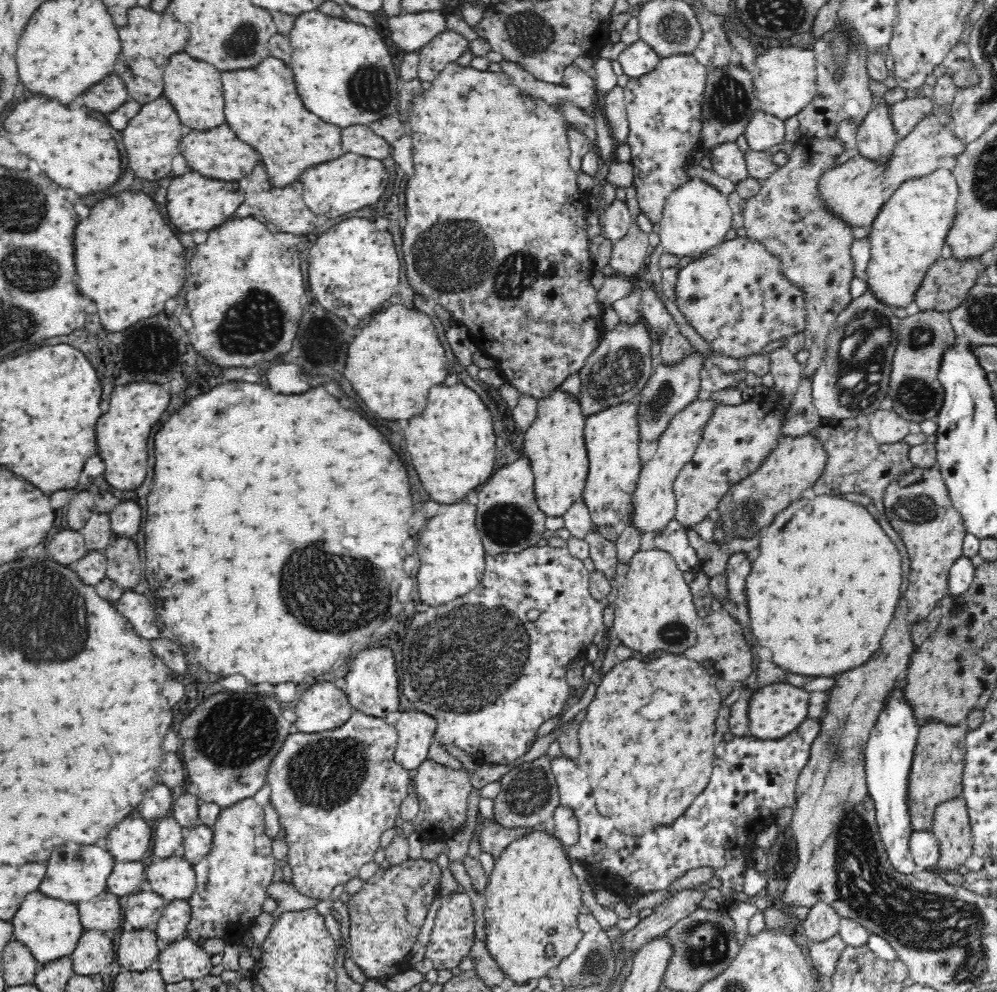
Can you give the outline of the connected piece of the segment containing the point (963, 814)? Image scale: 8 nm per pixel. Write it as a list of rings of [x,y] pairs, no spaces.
[[[961,796],[936,808],[932,832],[939,842],[938,868],[942,872],[958,872],[972,856],[974,846],[967,806]]]

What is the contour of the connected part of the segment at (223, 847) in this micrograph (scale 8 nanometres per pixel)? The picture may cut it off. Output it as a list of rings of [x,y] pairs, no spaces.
[[[253,797],[223,808],[214,823],[210,852],[193,865],[196,888],[191,898],[191,919],[187,933],[194,941],[199,938],[221,938],[228,944],[241,944],[243,936],[262,912],[268,886],[276,870],[272,856],[274,842],[264,832],[265,812]]]

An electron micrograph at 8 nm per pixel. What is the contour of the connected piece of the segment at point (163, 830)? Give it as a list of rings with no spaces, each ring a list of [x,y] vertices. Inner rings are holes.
[[[172,816],[158,818],[154,826],[153,859],[170,858],[179,855],[183,844],[181,824]]]

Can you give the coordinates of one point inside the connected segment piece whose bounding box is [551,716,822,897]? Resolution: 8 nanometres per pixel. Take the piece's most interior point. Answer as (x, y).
(752, 779)

